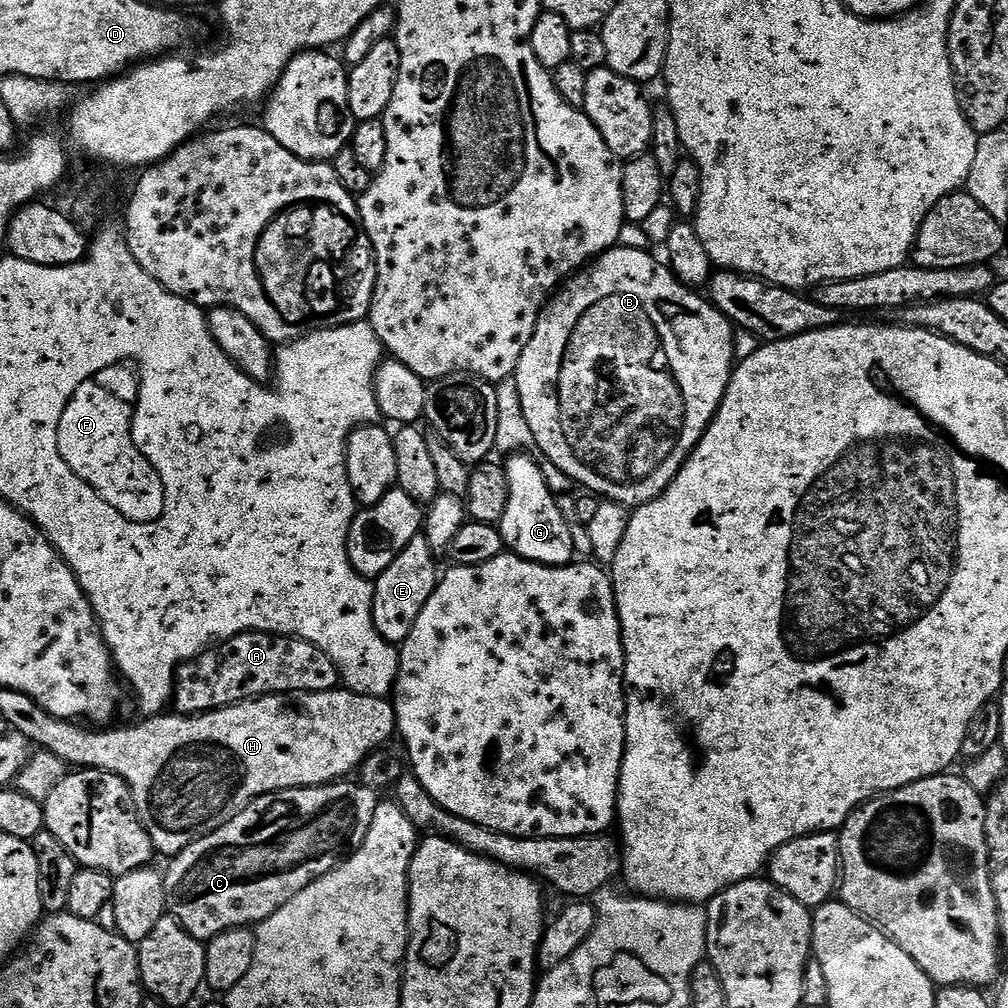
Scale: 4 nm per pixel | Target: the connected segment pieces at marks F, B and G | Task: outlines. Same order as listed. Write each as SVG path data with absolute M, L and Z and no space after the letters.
M92 381L78 386L59 419L59 456L108 505L139 524L152 524L165 510L165 488L135 444L134 408Z
M610 248L603 252L591 267L569 279L563 291L541 311L536 328L528 339L528 345L522 350L514 377L518 386L518 398L522 402L522 414L526 414L526 422L530 426L535 447L544 451L547 463L563 472L569 481L576 483L577 480L584 487L582 489L589 493L613 504L625 506L648 504L657 500L667 490L670 482L679 474L680 468L688 461L692 449L704 437L704 432L709 422L715 418L716 411L720 409L720 403L732 377L734 361L737 359L732 321L713 308L701 293L700 297L696 293L699 291L680 283L671 271L661 261L660 265L650 253L651 251L643 248Z
M512 454L503 470L508 479L508 501L498 525L504 547L511 555L520 556L535 564L548 564L551 568L562 568L573 563L572 524L556 505L557 497L548 488L544 471L536 466L528 454Z

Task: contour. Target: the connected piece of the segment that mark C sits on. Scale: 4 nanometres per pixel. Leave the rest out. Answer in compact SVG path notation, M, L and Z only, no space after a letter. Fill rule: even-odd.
M352 782L319 784L313 788L287 788L285 792L272 792L269 796L259 796L257 800L250 801L237 816L230 818L230 822L226 822L226 826L222 826L211 832L209 836L204 836L198 842L186 846L186 850L182 850L177 856L171 857L169 864L172 865L169 866L168 872L163 873L164 907L167 915L177 920L194 939L207 942L213 940L218 934L229 932L235 928L258 926L263 920L270 918L270 914L279 912L282 908L287 908L290 898L294 898L294 894L298 894L306 886L316 883L318 878L322 878L325 874L331 872L337 864L341 863L349 850L364 843L364 831L368 828L374 800L368 797L366 789L356 789L354 785L348 783Z

